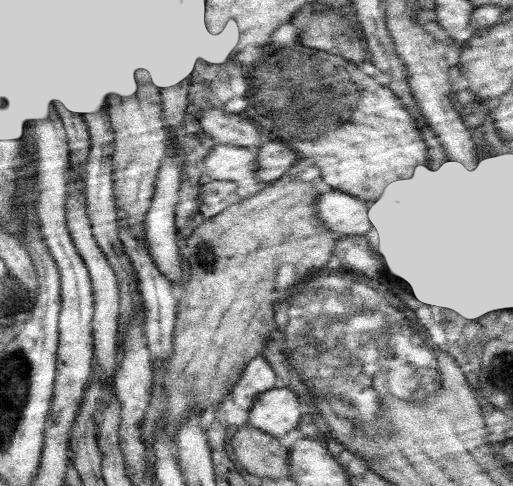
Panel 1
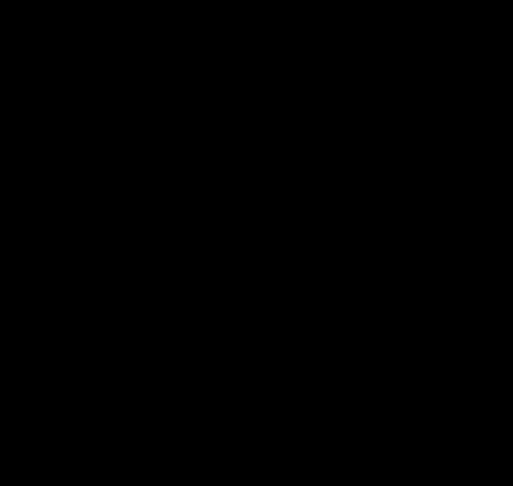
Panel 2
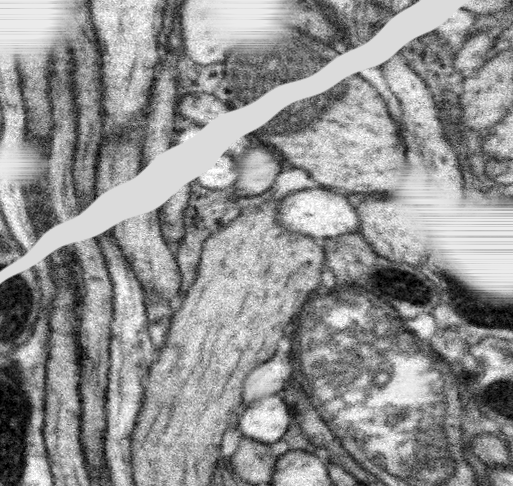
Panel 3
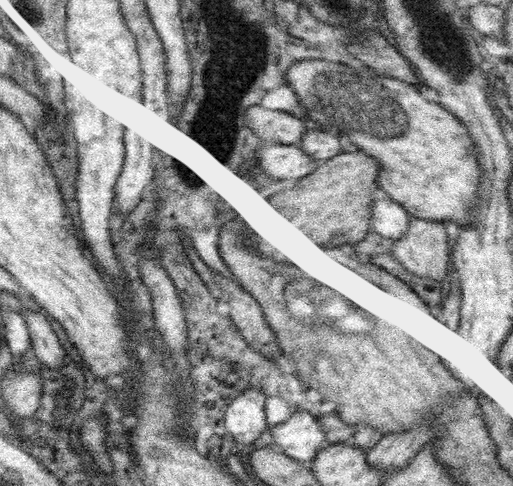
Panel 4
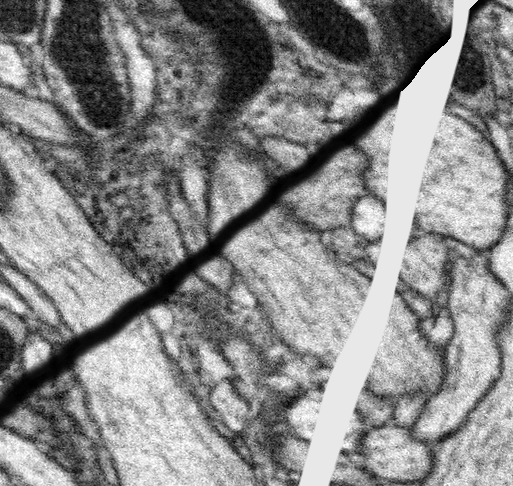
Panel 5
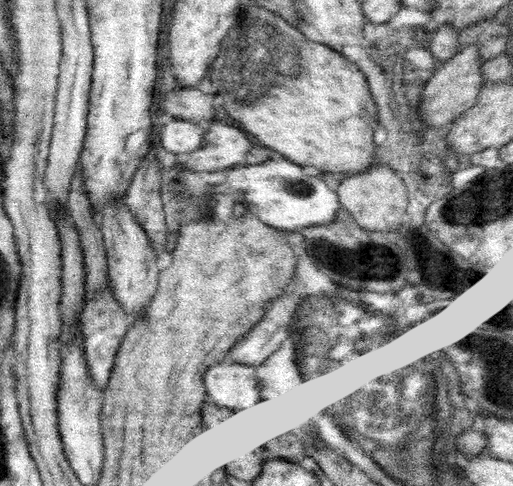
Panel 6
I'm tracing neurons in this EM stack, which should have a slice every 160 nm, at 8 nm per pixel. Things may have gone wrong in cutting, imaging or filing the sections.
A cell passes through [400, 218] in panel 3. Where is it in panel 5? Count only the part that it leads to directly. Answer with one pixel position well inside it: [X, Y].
[422, 263]

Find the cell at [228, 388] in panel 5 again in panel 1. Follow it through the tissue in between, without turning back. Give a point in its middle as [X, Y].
[256, 377]

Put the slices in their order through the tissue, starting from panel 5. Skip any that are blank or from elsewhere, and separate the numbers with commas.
5, 4, 1, 3, 6

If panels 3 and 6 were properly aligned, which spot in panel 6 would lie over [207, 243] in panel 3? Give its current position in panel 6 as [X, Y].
[187, 215]

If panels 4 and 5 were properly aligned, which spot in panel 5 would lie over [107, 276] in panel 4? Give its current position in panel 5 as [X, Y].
[116, 274]

